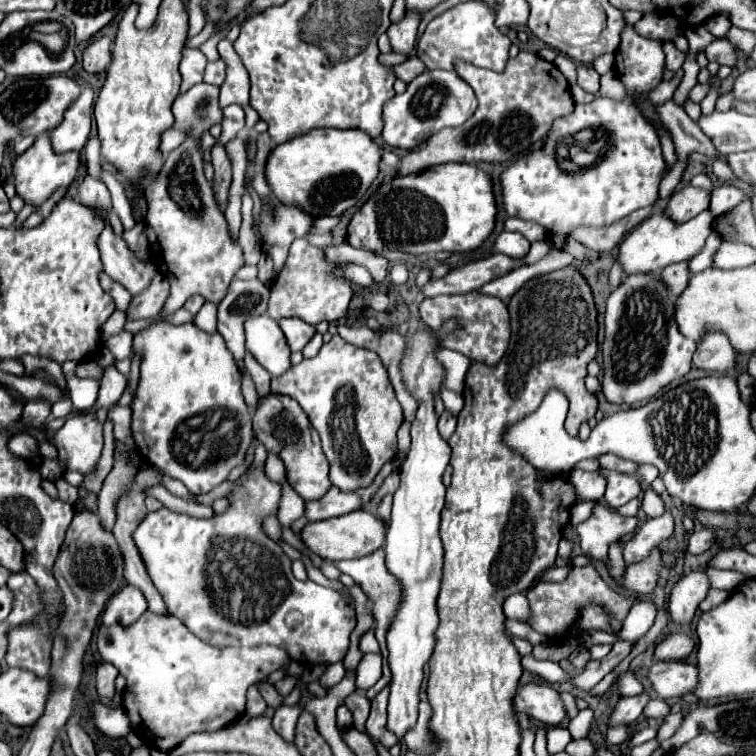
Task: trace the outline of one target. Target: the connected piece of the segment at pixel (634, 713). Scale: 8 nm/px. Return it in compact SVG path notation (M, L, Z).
M642 692L640 696L622 696L616 706L612 708L612 714L608 716L608 722L606 726L608 728L614 728L614 726L630 726L644 710L646 702L650 700L650 696L646 692Z

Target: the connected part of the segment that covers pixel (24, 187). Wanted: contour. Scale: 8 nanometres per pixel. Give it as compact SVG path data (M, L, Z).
M42 134L36 138L36 142L16 160L14 164L14 182L16 182L16 192L36 208L48 200L48 196L58 188L58 186L70 186L70 182L76 178L80 168L80 152L56 152L52 148L52 142L48 140L48 134Z

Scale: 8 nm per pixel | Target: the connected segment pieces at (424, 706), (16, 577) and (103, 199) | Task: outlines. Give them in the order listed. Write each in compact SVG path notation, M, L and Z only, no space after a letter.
M426 700L420 702L420 708L418 708L418 720L416 720L416 726L410 728L404 736L404 742L408 748L412 750L420 750L422 754L428 754L434 750L432 746L432 736L428 736L428 718L430 718L430 704Z
M12 572L6 586L14 594L12 612L8 616L8 626L20 626L24 622L30 622L40 612L38 588L34 580L24 572Z
M86 174L82 184L78 186L78 200L86 206L102 208L104 214L110 212L110 192L106 184L100 178L94 178L90 174Z

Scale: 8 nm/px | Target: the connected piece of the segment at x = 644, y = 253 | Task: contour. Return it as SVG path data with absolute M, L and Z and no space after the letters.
M709 209L684 224L670 220L666 212L652 214L624 238L624 242L620 244L618 262L622 264L624 272L630 274L630 272L658 272L668 264L690 260L704 248L704 242L712 232L710 230L712 221L713 216Z

